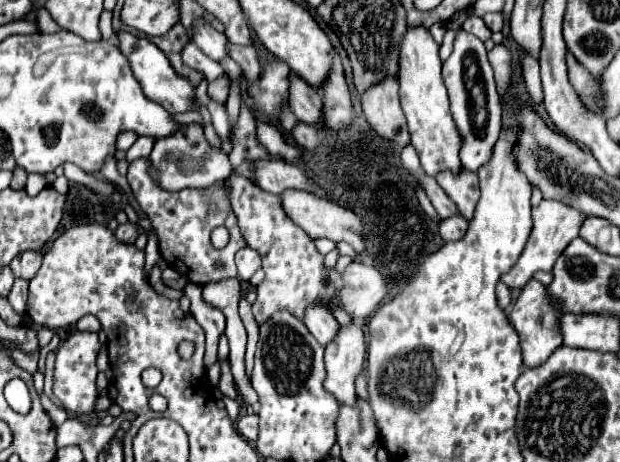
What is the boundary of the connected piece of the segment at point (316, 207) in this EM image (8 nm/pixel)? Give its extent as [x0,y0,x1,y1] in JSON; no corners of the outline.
[281,189,363,253]

